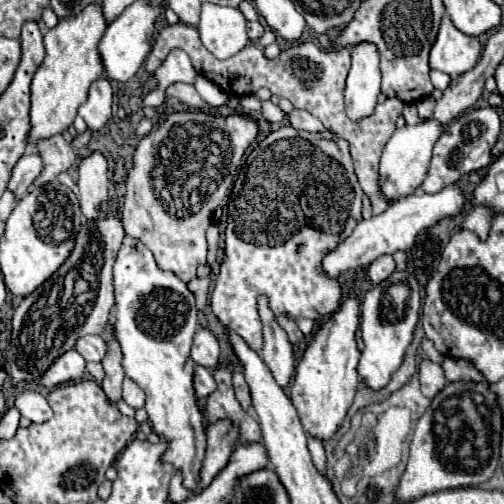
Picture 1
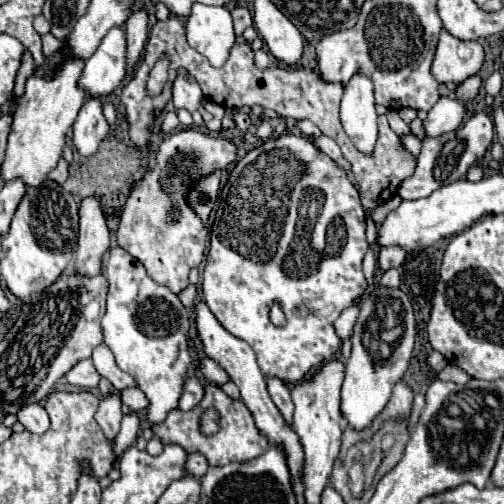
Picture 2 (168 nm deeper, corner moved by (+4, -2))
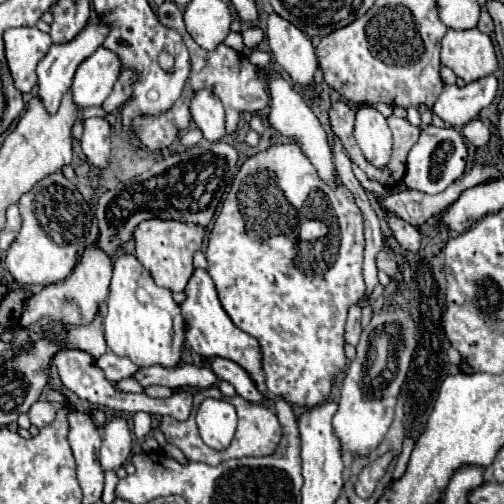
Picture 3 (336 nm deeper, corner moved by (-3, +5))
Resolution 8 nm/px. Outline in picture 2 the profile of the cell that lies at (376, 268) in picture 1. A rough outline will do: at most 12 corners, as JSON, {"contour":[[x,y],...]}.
{"contour":[[382,247],[380,269],[400,267],[406,259],[402,247]]}

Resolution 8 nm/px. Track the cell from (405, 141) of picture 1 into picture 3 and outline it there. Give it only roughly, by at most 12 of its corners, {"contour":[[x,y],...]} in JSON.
{"contour":[[497,78],[445,86],[433,112],[465,126],[497,96]]}

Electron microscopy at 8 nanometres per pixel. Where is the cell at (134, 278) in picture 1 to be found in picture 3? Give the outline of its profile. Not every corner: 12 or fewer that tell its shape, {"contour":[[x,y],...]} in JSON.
{"contour":[[119,254],[103,332],[137,366],[175,368],[185,318],[133,254]]}

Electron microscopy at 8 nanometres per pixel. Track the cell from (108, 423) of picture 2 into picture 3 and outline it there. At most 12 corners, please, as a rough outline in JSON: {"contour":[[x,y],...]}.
{"contour":[[111,416],[103,430],[99,460],[117,470],[129,460],[131,430]]}

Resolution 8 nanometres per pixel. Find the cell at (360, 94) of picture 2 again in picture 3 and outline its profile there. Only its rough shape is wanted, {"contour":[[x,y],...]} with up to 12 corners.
{"contour":[[373,104],[357,106],[355,140],[371,164],[387,164],[391,130]]}

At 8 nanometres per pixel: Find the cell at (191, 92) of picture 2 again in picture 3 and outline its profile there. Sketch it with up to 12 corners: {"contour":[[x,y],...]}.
{"contour":[[201,88],[191,116],[209,142],[225,136],[223,104]]}

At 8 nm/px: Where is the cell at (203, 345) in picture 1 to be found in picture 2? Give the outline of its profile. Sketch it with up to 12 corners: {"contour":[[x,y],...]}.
{"contour":[[202,359],[200,371],[210,383],[224,385],[228,373],[212,359]]}

